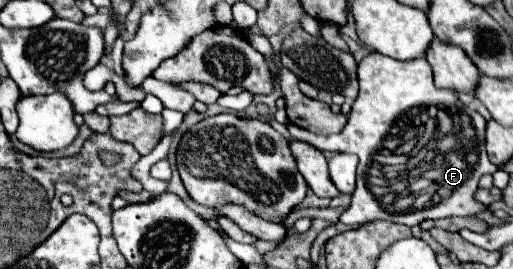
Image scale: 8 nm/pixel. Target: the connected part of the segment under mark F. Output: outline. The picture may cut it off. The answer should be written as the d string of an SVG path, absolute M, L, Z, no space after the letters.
M371 52L357 64L359 96L353 102L349 120L339 134L313 136L295 124L287 124L293 138L313 144L319 150L357 154L359 172L357 188L351 198L351 206L341 214L341 222L347 226L359 226L373 220L389 220L405 226L417 226L427 218L445 218L447 214L473 216L485 212L487 206L475 200L475 190L483 174L497 172L497 166L489 162L485 150L485 118L457 102L453 90L439 90L433 84L433 72L425 58L401 62L377 52Z

